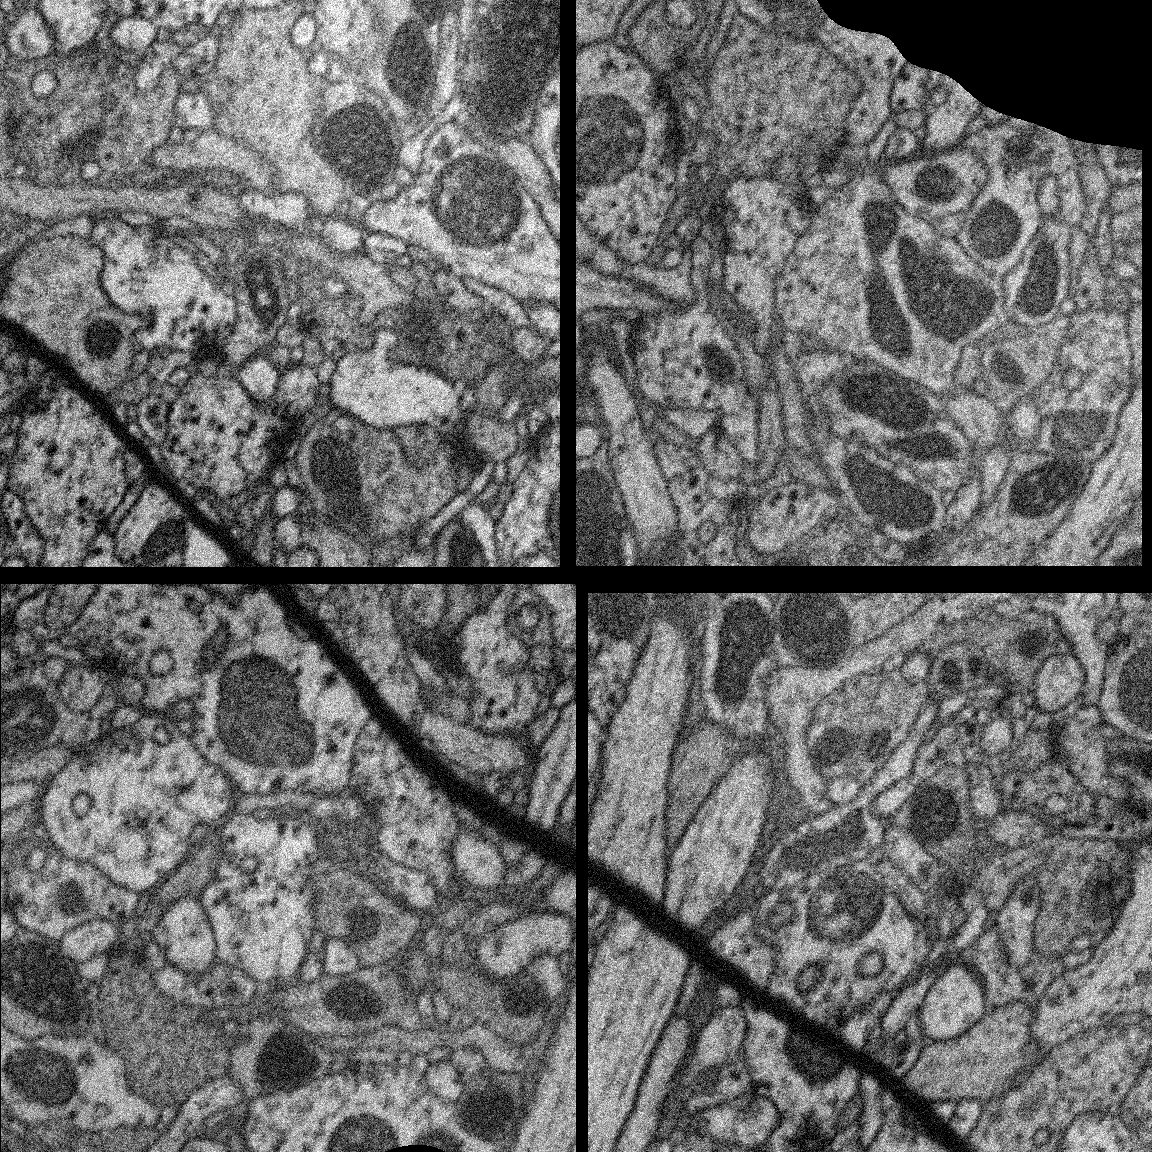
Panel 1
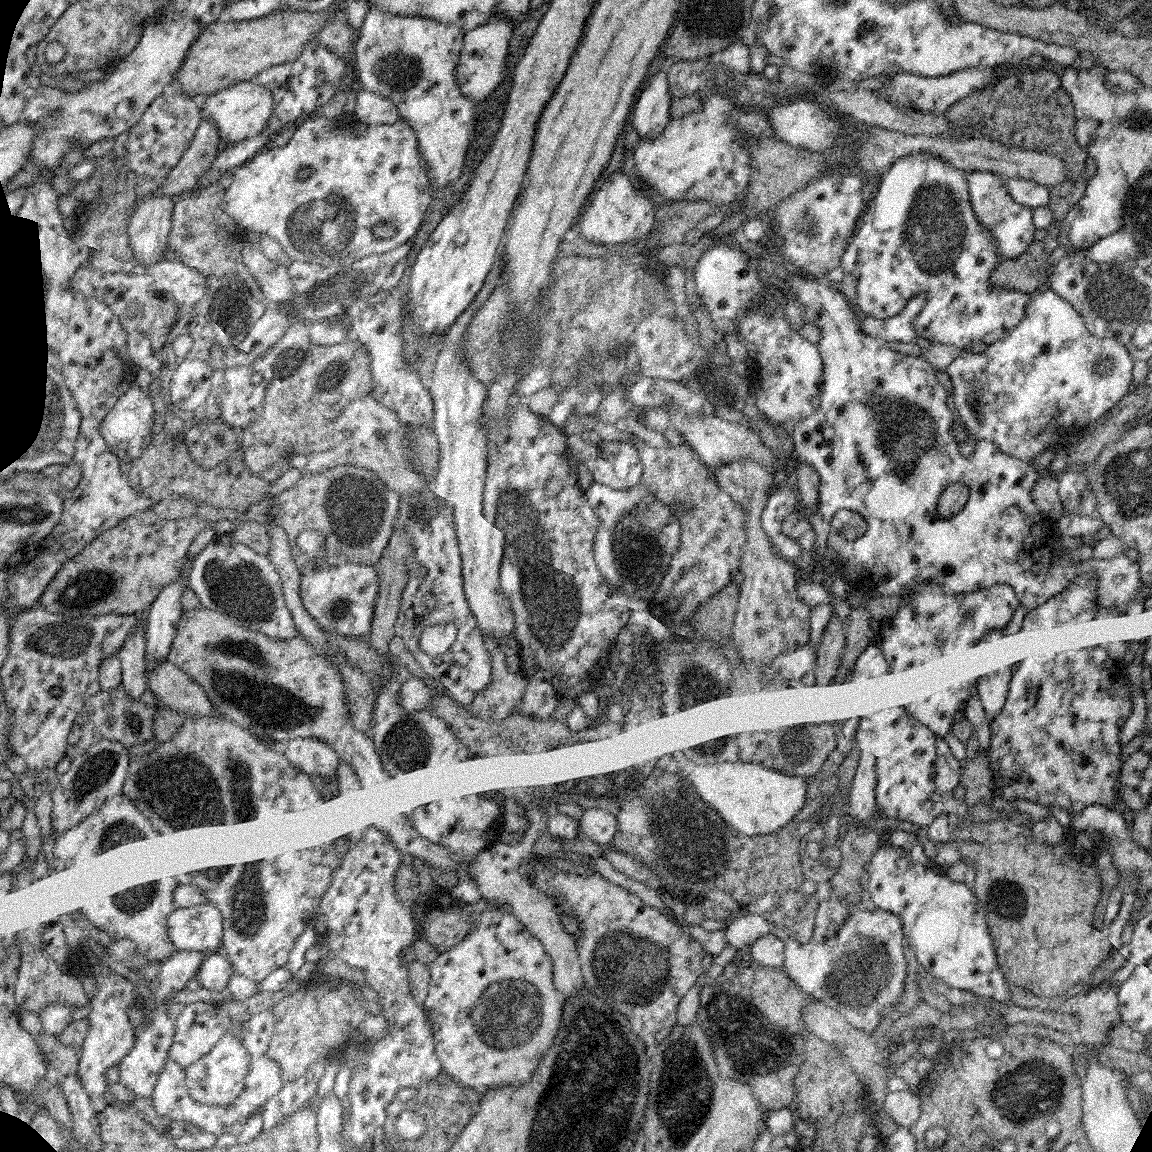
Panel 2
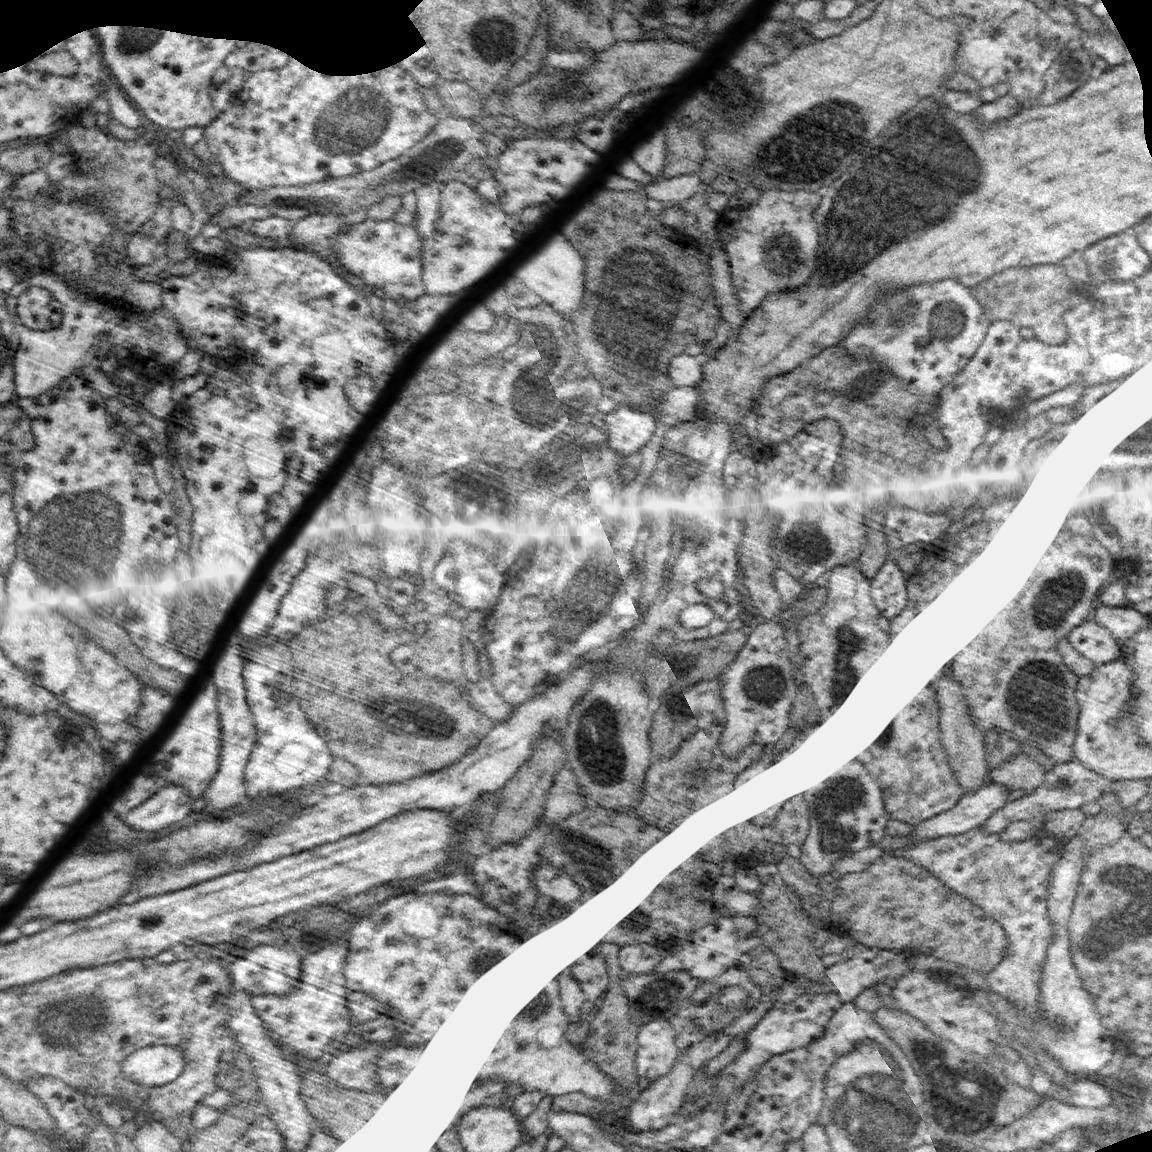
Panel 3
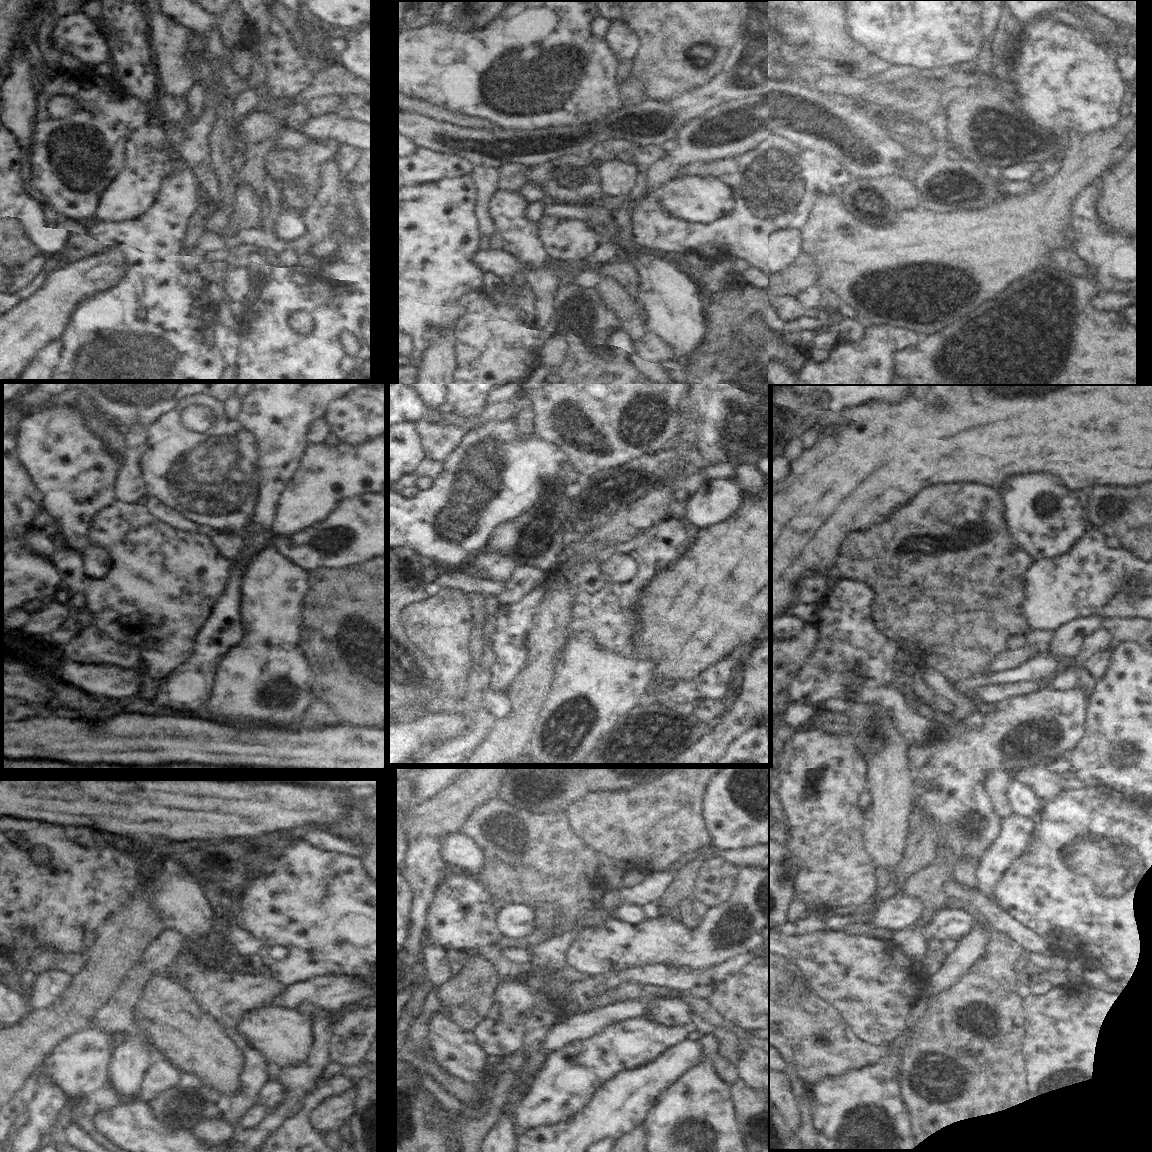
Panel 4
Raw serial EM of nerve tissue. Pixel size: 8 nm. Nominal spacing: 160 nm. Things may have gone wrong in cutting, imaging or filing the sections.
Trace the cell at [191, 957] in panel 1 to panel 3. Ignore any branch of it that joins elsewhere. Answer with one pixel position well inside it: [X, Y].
[1, 535]

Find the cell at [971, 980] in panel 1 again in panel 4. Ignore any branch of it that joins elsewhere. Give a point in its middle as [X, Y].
[284, 1037]

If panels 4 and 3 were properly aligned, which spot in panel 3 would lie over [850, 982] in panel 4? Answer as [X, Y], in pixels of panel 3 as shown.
[976, 875]

